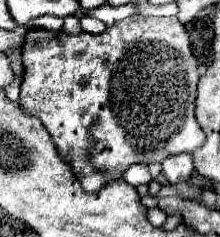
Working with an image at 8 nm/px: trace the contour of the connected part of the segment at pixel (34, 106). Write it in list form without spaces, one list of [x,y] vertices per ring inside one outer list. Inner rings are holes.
[[[140,16],[140,18],[126,18],[122,22],[116,22],[112,26],[108,26],[102,34],[64,34],[60,32],[52,32],[52,30],[44,30],[44,28],[32,28],[26,34],[26,42],[22,46],[22,64],[24,64],[24,78],[22,78],[22,86],[20,86],[20,106],[38,116],[42,120],[42,124],[46,126],[46,130],[50,132],[58,154],[70,162],[78,174],[78,180],[82,182],[82,188],[86,188],[86,192],[96,192],[98,188],[102,188],[102,184],[106,184],[110,178],[118,178],[120,174],[124,174],[124,170],[130,164],[162,164],[166,158],[174,156],[174,154],[182,154],[182,152],[194,152],[194,148],[198,148],[204,142],[204,132],[198,128],[198,122],[194,118],[194,100],[196,100],[196,84],[198,84],[198,60],[194,58],[192,50],[190,50],[190,40],[188,40],[188,32],[186,28],[180,24],[178,18],[154,18],[154,16]]]

